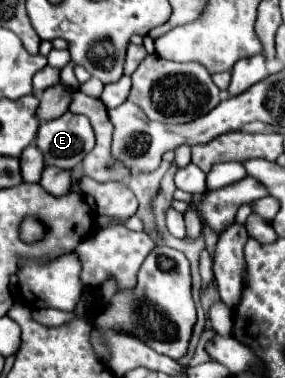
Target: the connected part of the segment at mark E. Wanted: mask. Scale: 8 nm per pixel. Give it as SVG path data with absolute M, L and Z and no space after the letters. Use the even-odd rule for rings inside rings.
M66 112L42 122L34 142L44 152L46 166L72 170L94 148L94 130L86 116Z

